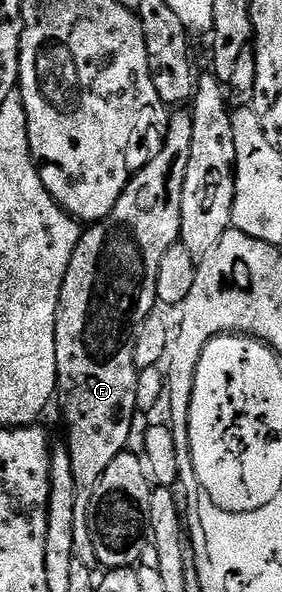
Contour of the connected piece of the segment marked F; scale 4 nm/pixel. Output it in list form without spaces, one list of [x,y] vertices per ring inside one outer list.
[[[177,110],[170,115],[165,131],[165,145],[129,179],[115,210],[108,218],[93,222],[82,231],[79,242],[71,254],[71,266],[63,282],[57,329],[55,330],[55,362],[57,363],[56,403],[61,403],[61,416],[65,419],[65,432],[69,435],[67,447],[71,454],[71,471],[75,474],[75,546],[73,555],[83,566],[98,567],[95,542],[91,542],[89,529],[89,503],[99,478],[107,466],[130,447],[129,435],[133,432],[133,415],[138,415],[136,384],[139,373],[135,364],[138,328],[158,307],[157,279],[159,261],[171,246],[181,238],[181,199],[183,178],[187,178],[187,162],[191,158],[191,130],[193,117],[188,111]]]

